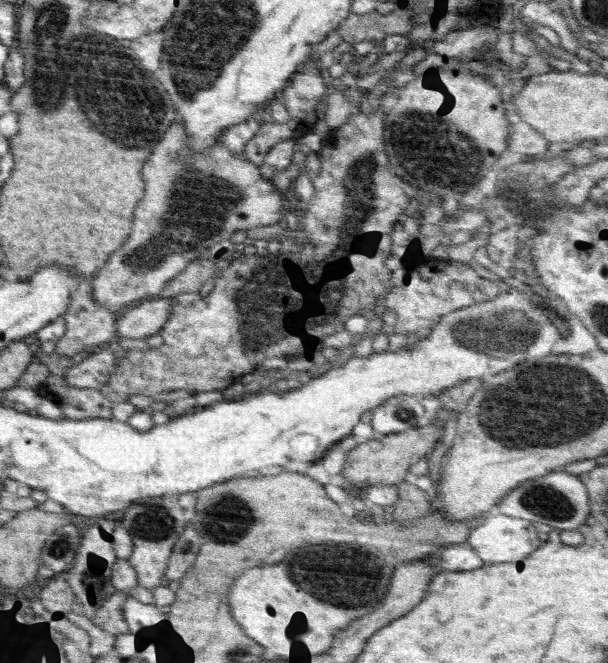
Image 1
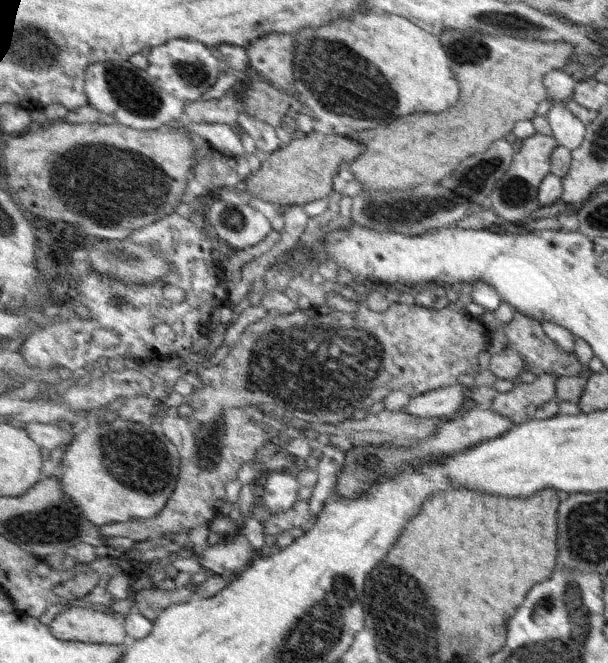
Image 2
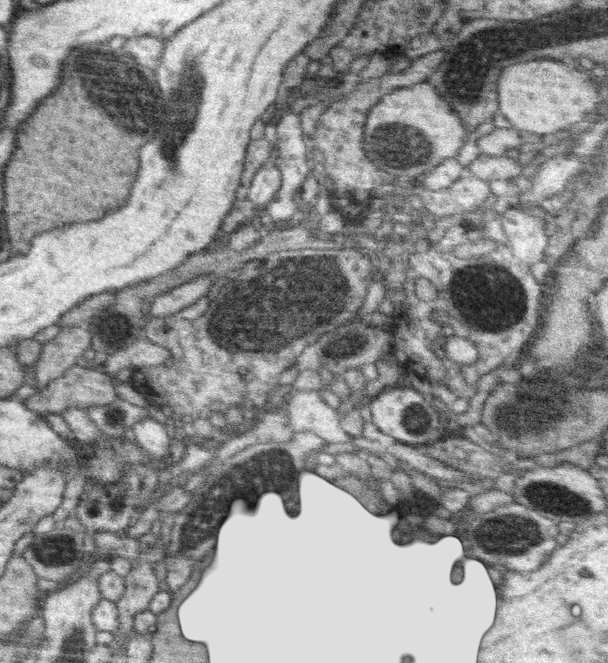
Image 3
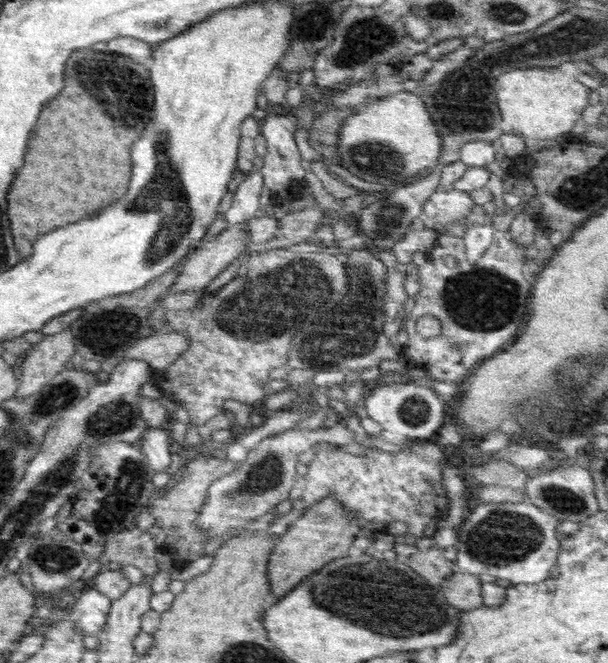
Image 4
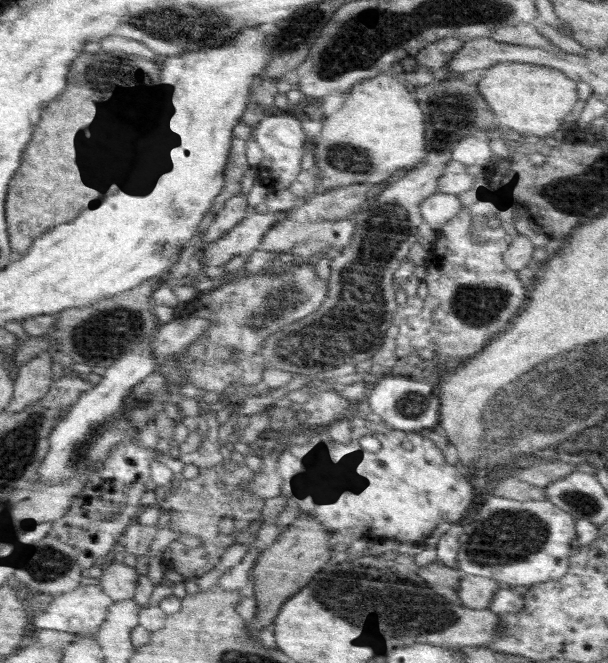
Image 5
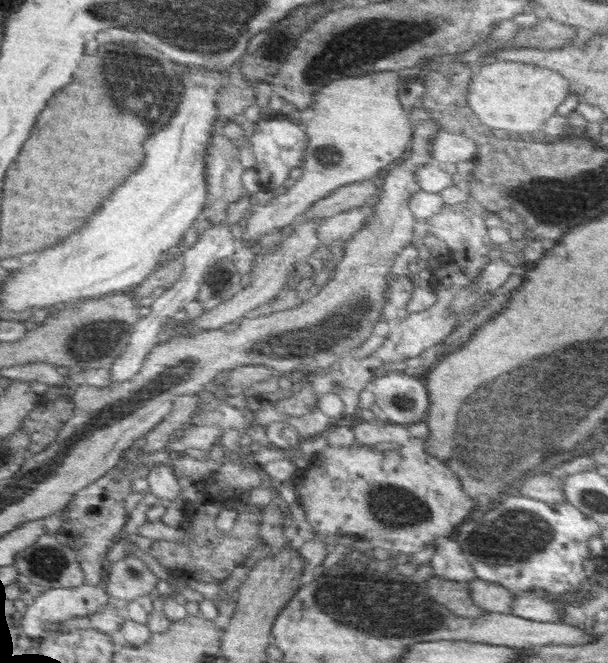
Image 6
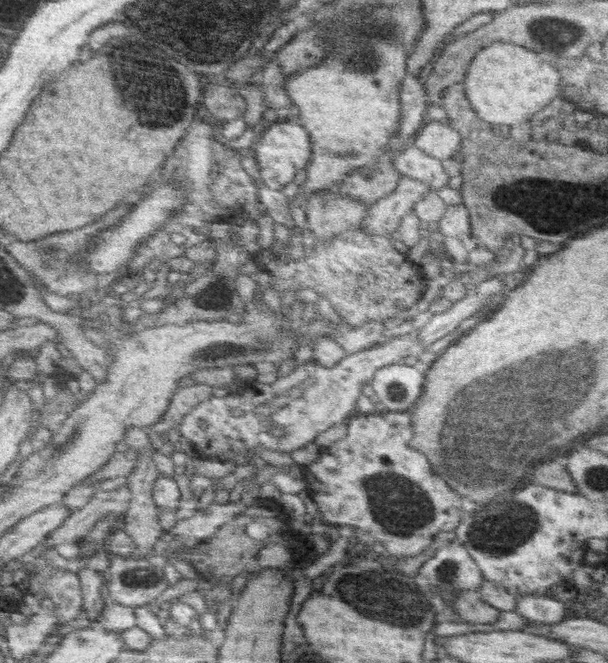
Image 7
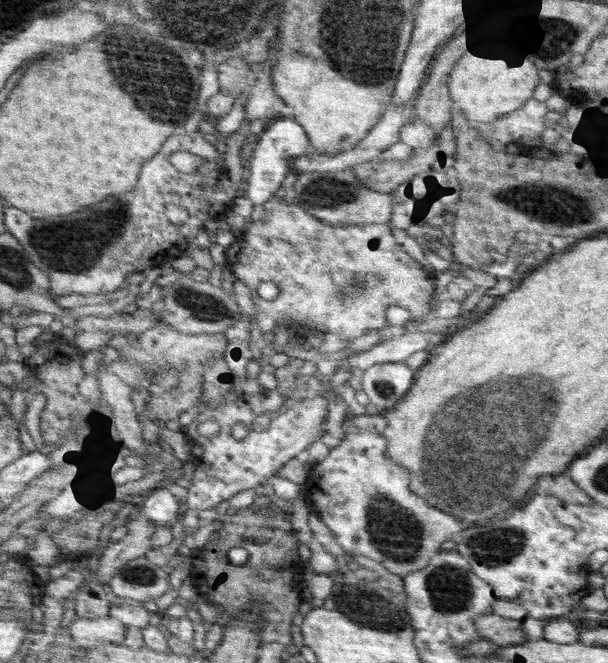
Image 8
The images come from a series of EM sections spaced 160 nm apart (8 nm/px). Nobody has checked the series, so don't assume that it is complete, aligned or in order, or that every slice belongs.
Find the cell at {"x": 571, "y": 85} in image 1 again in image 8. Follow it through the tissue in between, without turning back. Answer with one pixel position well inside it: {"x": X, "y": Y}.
{"x": 489, "y": 79}

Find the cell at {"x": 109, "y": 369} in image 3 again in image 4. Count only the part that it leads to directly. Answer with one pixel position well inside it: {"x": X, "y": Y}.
{"x": 160, "y": 351}

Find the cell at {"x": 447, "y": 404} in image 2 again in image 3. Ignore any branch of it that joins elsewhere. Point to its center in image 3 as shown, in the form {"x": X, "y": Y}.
{"x": 185, "y": 295}

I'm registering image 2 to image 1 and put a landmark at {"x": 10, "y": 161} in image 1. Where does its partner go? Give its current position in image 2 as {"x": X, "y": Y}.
{"x": 524, "y": 591}

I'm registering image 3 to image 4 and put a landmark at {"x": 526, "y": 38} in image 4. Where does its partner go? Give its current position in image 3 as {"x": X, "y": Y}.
{"x": 518, "y": 26}

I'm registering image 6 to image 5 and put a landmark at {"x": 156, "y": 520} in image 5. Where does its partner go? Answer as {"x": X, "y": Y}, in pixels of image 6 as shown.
{"x": 156, "y": 518}

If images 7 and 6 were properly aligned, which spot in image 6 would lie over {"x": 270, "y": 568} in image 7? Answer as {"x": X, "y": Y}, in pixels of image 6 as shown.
{"x": 261, "y": 579}

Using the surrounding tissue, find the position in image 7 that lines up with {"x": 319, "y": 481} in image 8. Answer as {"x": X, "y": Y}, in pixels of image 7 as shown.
{"x": 324, "y": 472}

